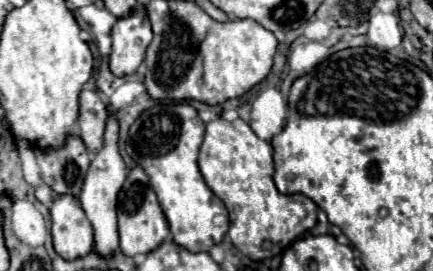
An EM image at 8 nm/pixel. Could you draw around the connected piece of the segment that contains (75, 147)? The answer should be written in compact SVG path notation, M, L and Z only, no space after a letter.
M68 134L66 142L58 150L46 150L34 144L34 154L40 166L42 180L58 194L78 196L86 170L90 166L90 152L82 138Z

